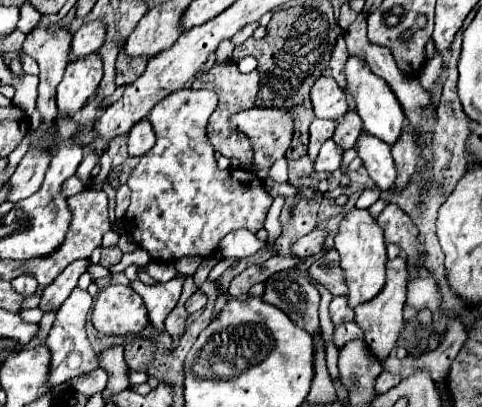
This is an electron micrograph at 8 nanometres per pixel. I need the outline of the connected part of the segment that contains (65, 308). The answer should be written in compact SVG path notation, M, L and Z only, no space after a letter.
M79 287L73 289L69 299L59 307L59 311L55 315L55 323L45 341L45 345L49 347L49 353L51 353L51 363L49 363L49 385L51 387L63 385L65 381L69 381L73 377L87 375L101 367L95 351L91 349L87 333L85 333L85 321L87 321L91 307L93 307L93 297Z

